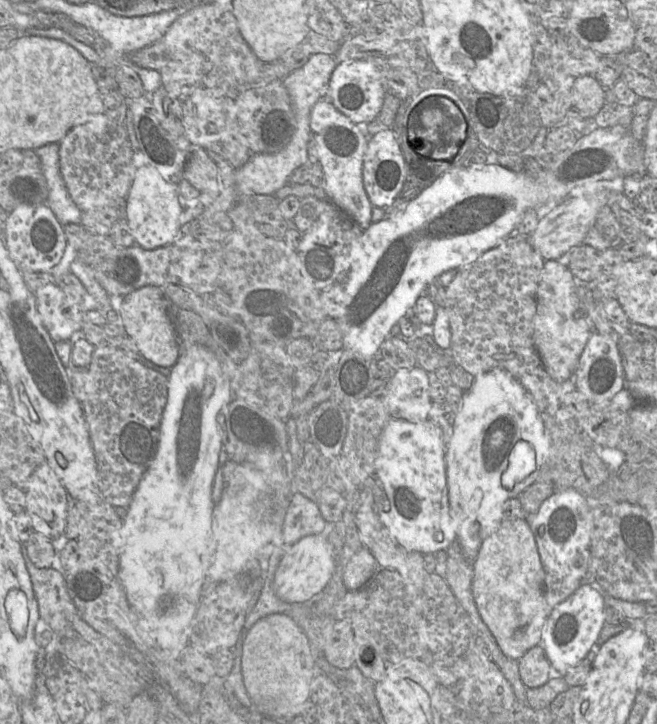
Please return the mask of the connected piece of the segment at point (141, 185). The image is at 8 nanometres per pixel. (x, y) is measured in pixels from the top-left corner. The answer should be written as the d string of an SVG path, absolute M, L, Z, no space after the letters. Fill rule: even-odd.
M150 164L138 167L124 207L124 216L136 245L145 250L153 250L172 244L181 234L182 213L176 185L164 180Z

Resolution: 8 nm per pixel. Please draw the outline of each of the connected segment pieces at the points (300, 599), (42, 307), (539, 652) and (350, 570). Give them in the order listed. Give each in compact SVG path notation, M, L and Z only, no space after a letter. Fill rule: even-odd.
M308 535L292 544L282 555L274 575L274 592L290 604L304 603L319 594L328 584L336 558L325 535Z
M56 284L45 285L37 289L34 294L41 322L55 343L64 340L74 343L78 337L82 337L81 325L83 311L81 302L74 299L71 295L66 294Z
M541 645L529 649L519 660L519 675L526 688L544 685L553 675L553 668Z
M361 547L354 551L342 568L342 578L347 590L362 588L375 574L378 565L372 553Z

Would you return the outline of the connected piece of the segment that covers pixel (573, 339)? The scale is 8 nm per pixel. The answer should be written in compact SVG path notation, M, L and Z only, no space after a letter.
M545 260L537 287L533 342L544 369L558 382L573 377L580 355L592 334L590 322L580 313L576 282L567 266L558 260Z

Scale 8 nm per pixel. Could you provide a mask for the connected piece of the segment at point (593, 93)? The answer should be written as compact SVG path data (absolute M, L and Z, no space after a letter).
M592 75L576 77L572 87L573 108L584 118L593 119L606 102L606 88Z

